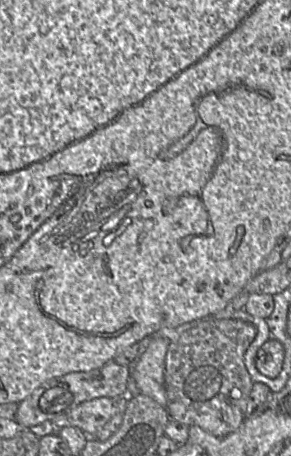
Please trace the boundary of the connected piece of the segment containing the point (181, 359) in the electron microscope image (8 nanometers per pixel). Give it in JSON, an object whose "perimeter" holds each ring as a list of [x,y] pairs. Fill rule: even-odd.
{"perimeter":[[[241,319],[207,320],[170,343],[164,371],[170,419],[199,426],[219,438],[235,432],[246,418],[248,399],[255,384],[244,364],[244,355],[256,333],[252,323]]]}

